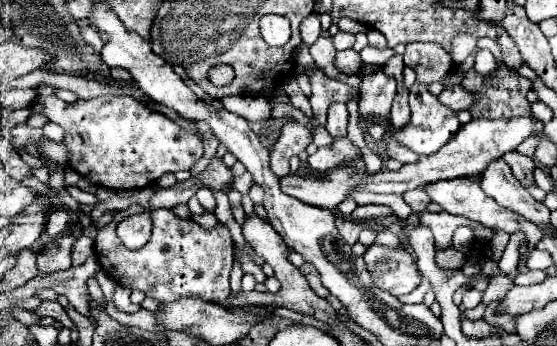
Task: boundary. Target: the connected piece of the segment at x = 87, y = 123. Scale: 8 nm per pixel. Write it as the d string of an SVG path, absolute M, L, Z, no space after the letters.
M40 95L30 109L32 113L46 115L48 121L64 129L66 135L62 143L68 149L70 167L82 177L96 177L100 187L112 191L150 187L164 173L190 171L204 153L202 141L196 135L184 131L172 119L148 109L130 95L100 95L88 101L78 99L76 103L64 103L56 95Z

